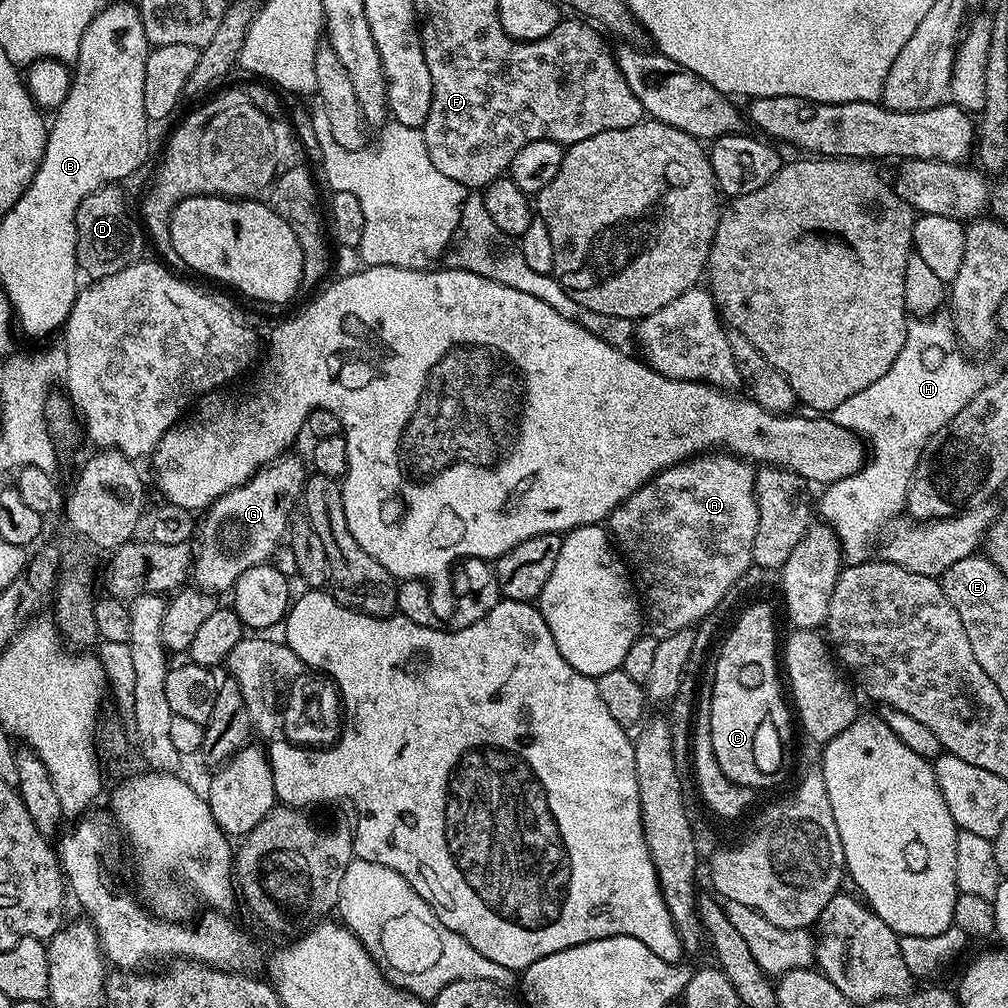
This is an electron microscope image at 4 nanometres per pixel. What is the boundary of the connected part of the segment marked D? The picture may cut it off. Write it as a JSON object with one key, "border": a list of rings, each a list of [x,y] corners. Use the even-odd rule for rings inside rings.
{"border":[[[105,186],[86,194],[76,211],[76,262],[81,273],[92,280],[101,280],[110,274],[118,274],[126,266],[135,264],[141,259],[140,252],[146,248],[146,236],[141,225],[128,213],[128,204],[124,201],[124,192],[120,186]]]}

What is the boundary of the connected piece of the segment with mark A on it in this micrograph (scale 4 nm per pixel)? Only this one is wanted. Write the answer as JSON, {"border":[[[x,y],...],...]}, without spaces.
{"border":[[[731,454],[694,456],[659,472],[630,498],[617,506],[606,521],[622,553],[642,601],[642,612],[651,635],[663,638],[700,623],[735,589],[752,563],[754,534],[758,530],[756,472],[749,461]]]}

